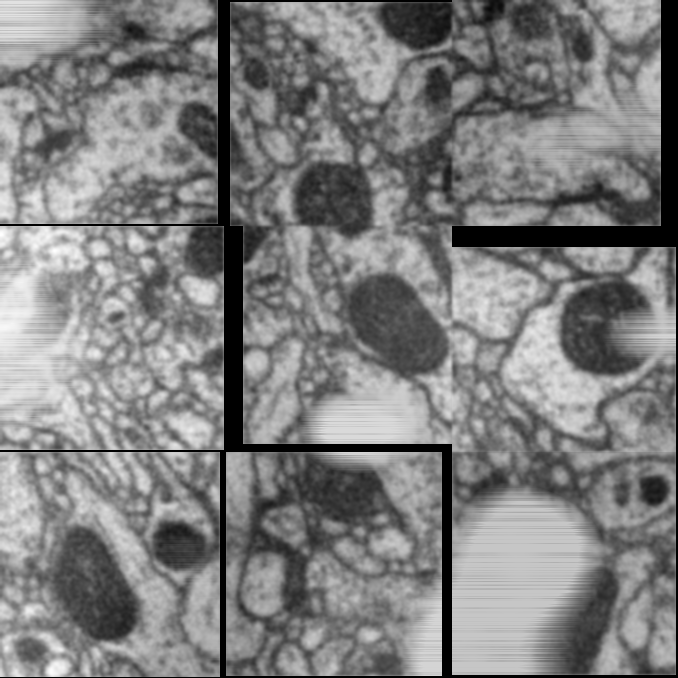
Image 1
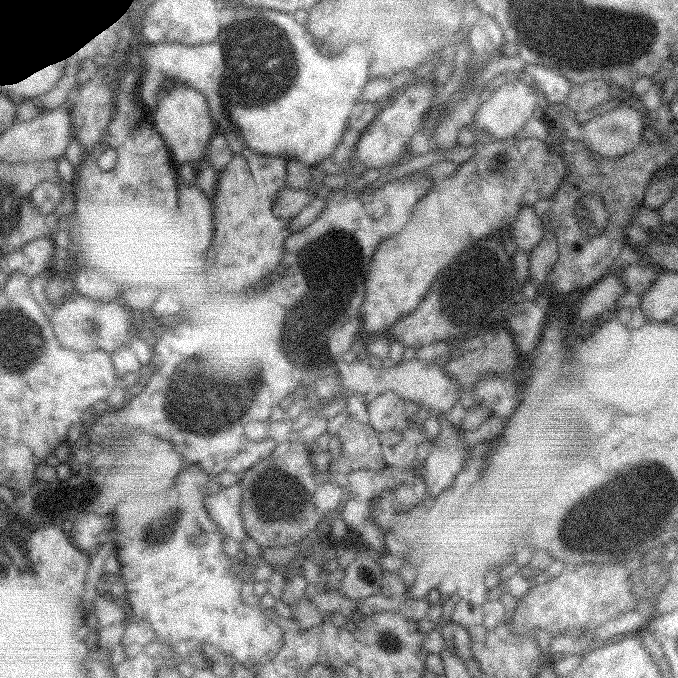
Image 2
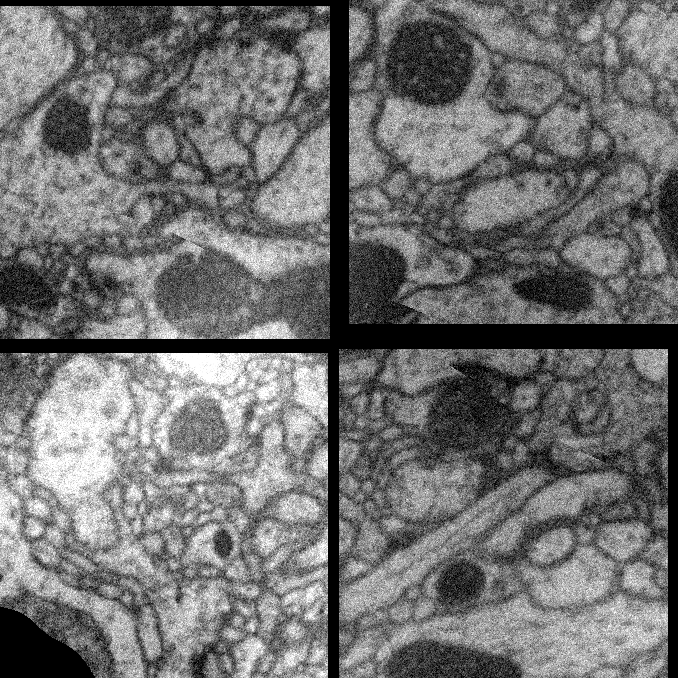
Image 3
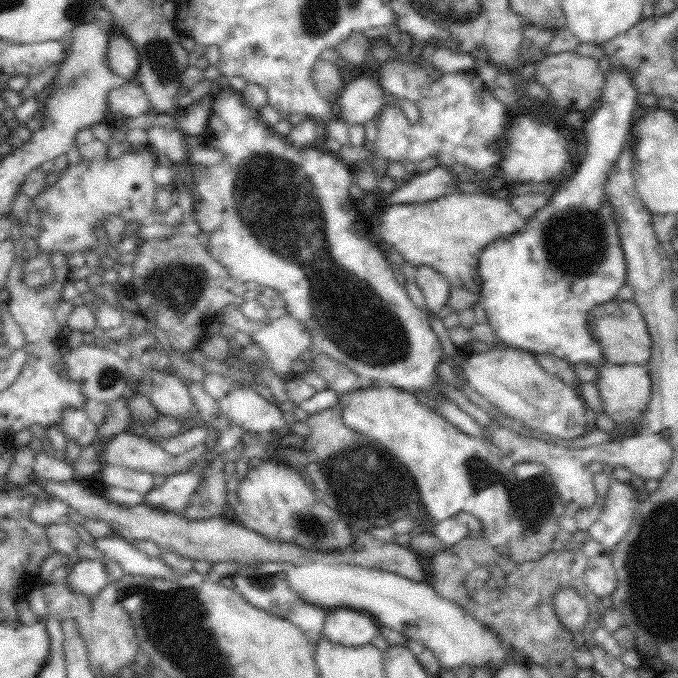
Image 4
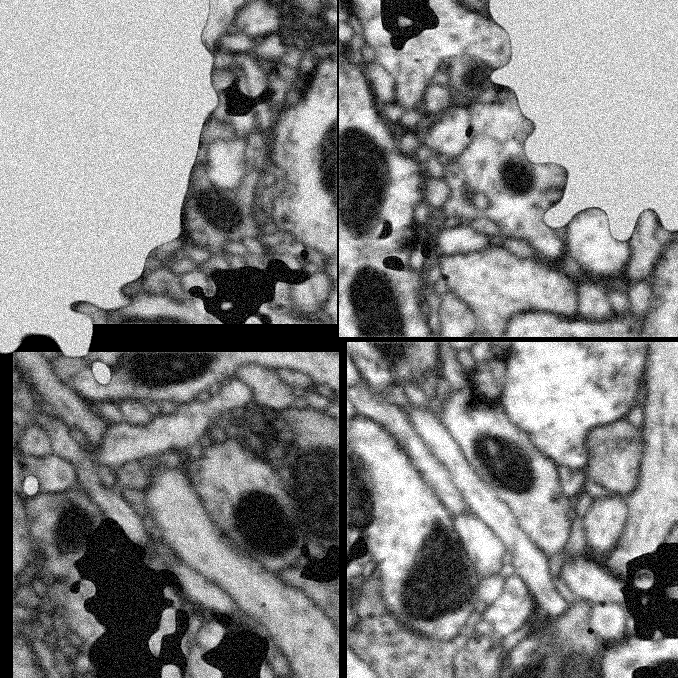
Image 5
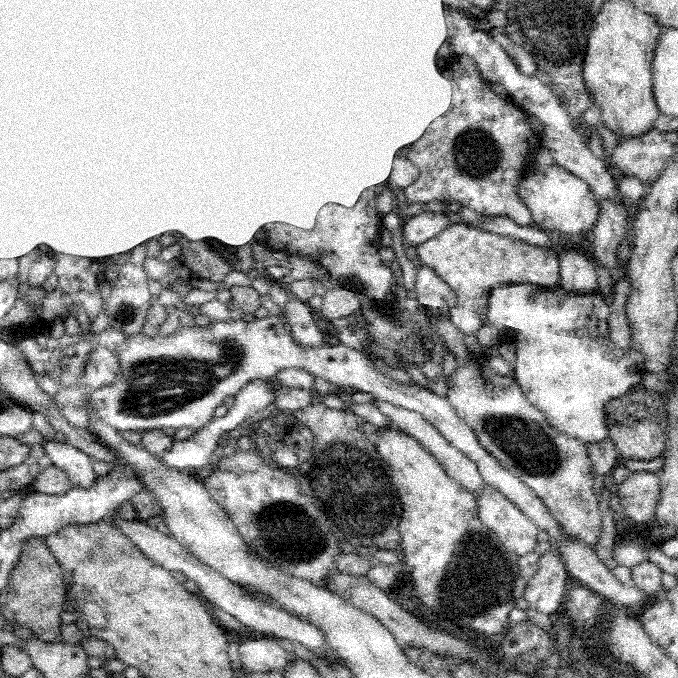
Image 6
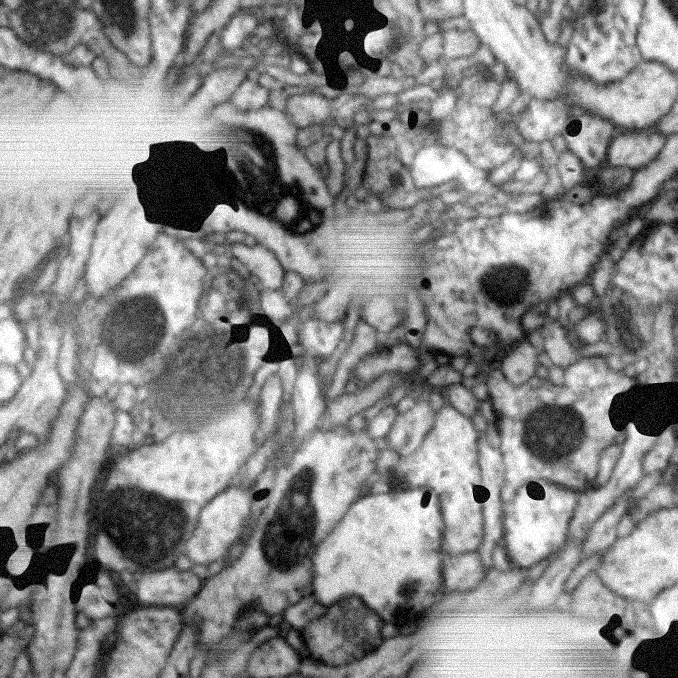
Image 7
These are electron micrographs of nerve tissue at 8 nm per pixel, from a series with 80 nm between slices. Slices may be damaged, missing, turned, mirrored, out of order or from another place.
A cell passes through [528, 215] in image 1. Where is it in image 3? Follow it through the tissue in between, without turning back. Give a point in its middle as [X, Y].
[272, 144]

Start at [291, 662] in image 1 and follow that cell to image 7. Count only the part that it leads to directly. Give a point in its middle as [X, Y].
[3, 385]

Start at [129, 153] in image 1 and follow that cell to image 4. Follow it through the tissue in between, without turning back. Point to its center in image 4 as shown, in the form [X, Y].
[70, 211]

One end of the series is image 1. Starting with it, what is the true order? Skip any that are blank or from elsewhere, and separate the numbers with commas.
1, 2, 3, 4, 5, 6, 7

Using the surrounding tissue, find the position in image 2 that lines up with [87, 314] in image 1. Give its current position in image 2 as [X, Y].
[371, 605]

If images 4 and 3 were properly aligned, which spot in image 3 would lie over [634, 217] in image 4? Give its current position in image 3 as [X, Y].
[449, 4]

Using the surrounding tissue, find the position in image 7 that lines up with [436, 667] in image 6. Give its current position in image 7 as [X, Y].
[54, 509]

